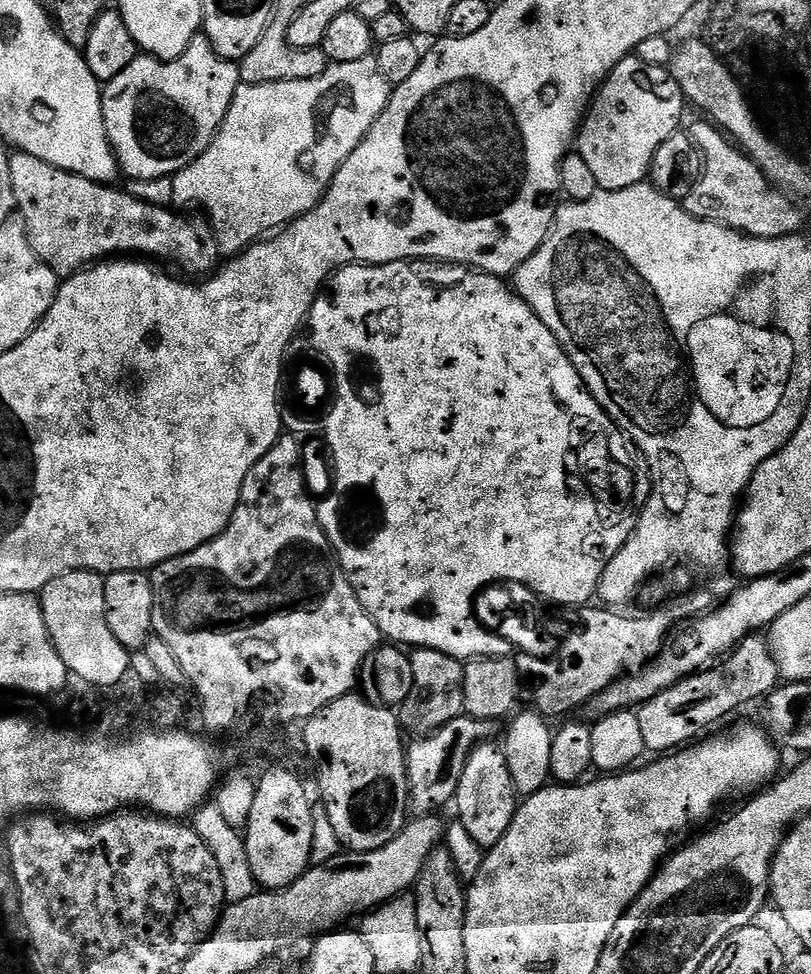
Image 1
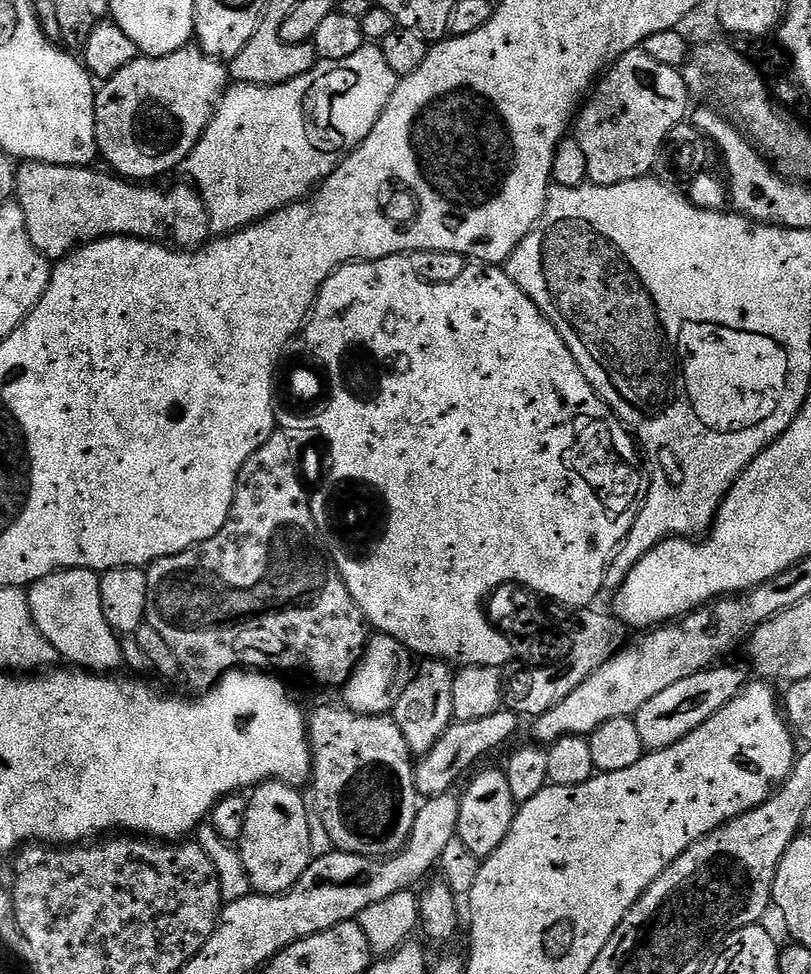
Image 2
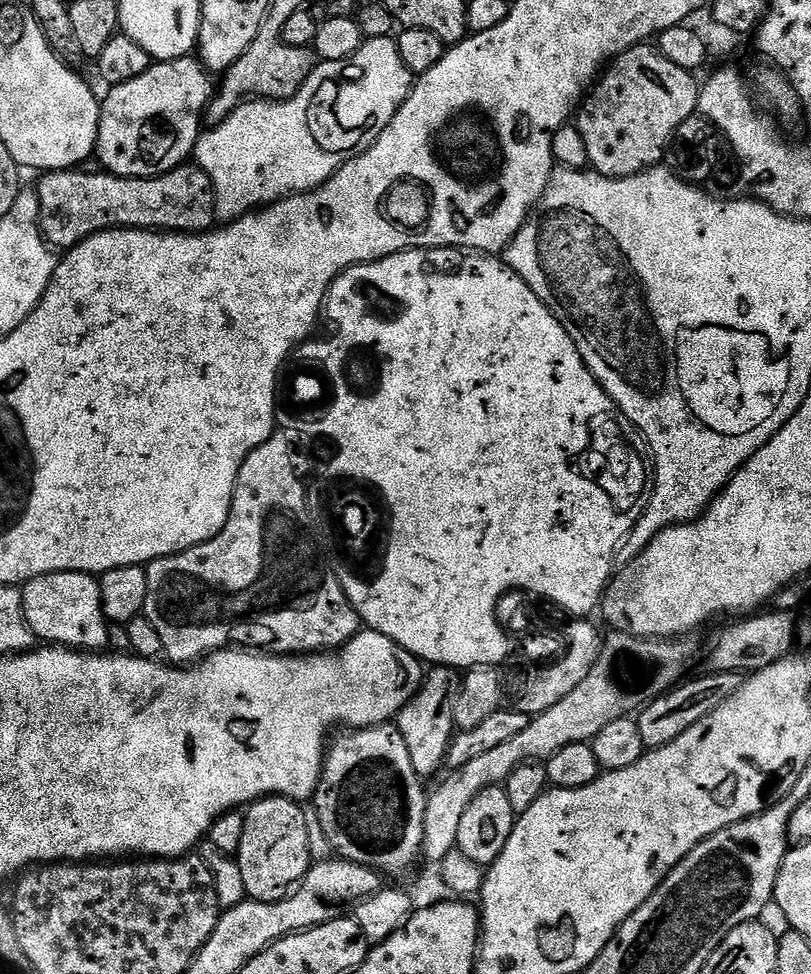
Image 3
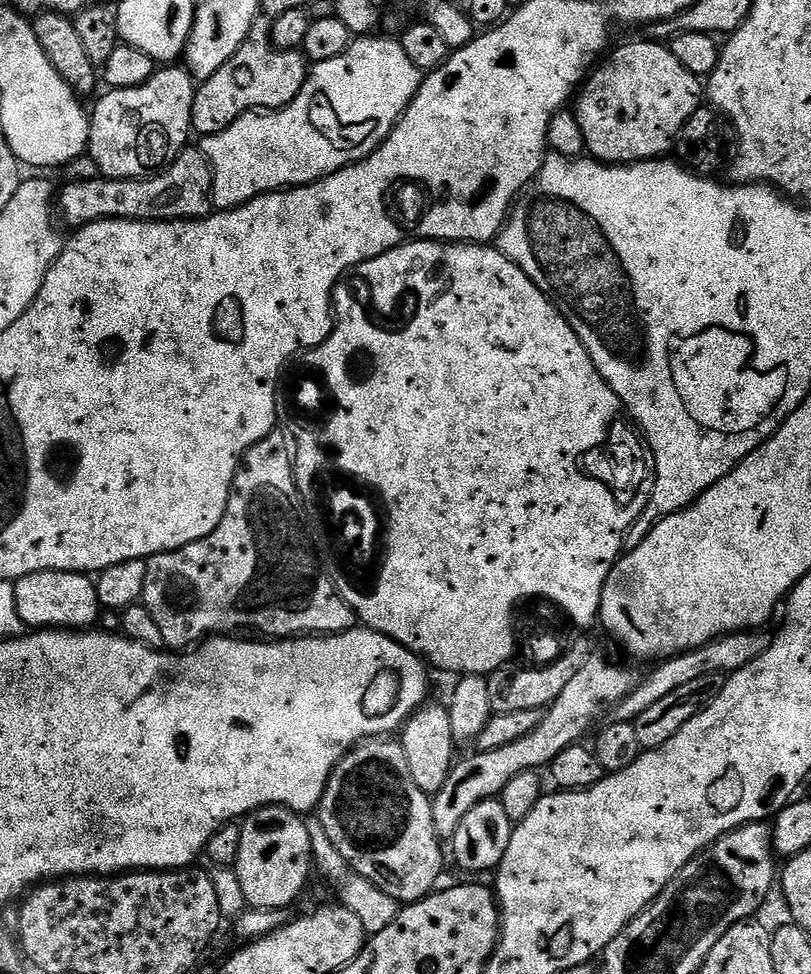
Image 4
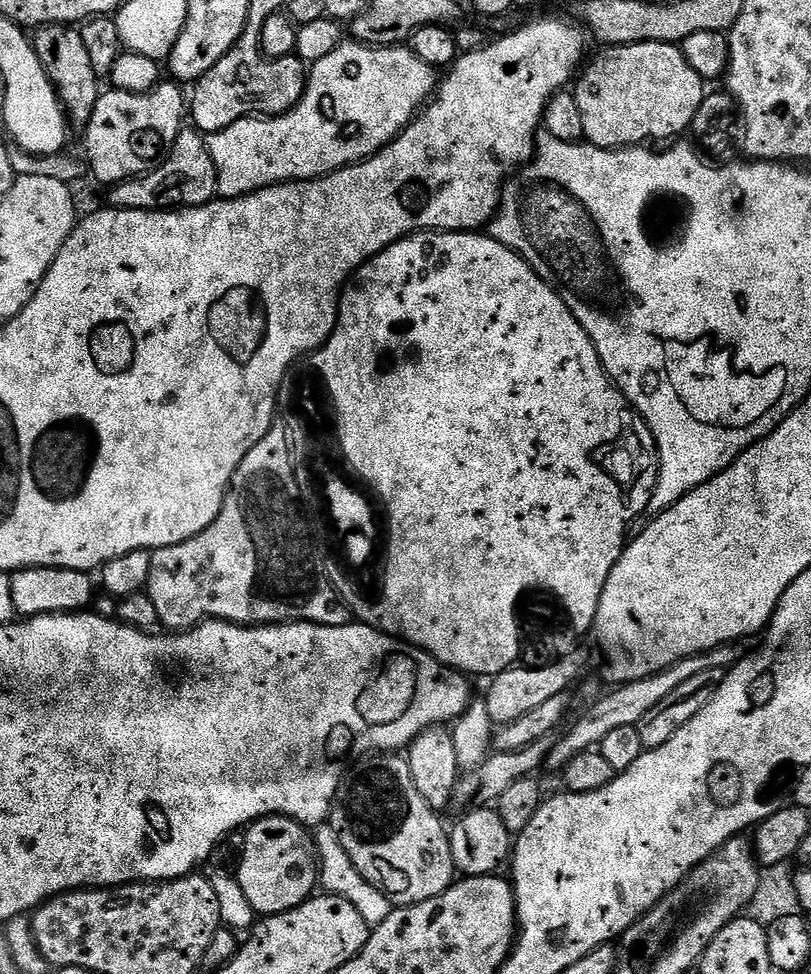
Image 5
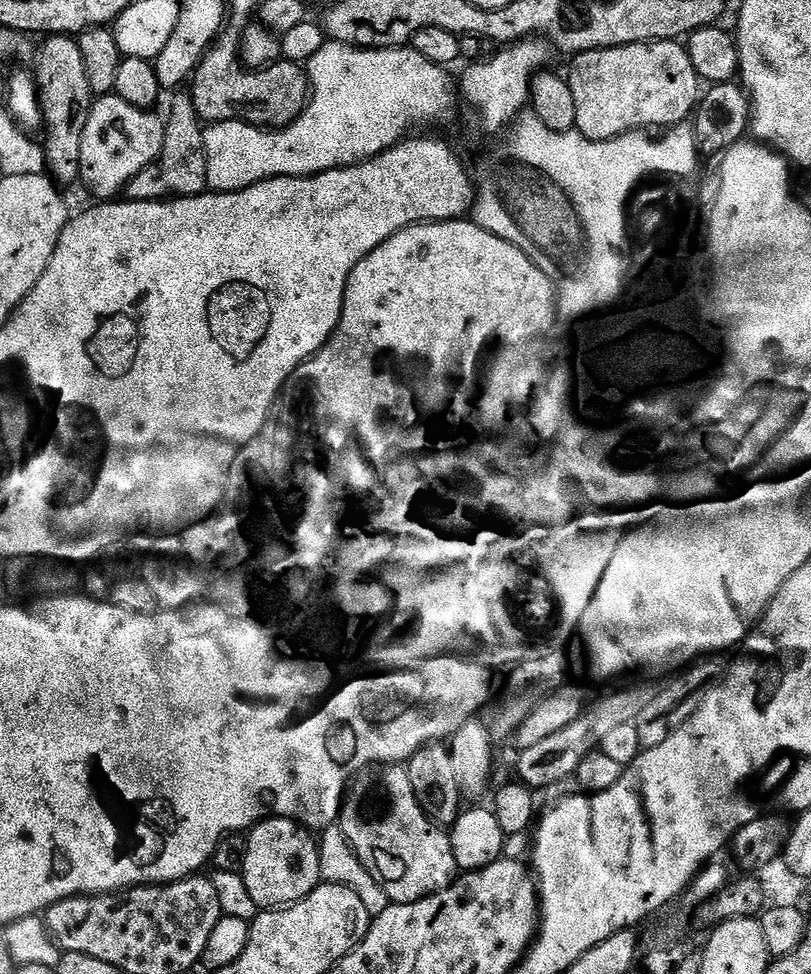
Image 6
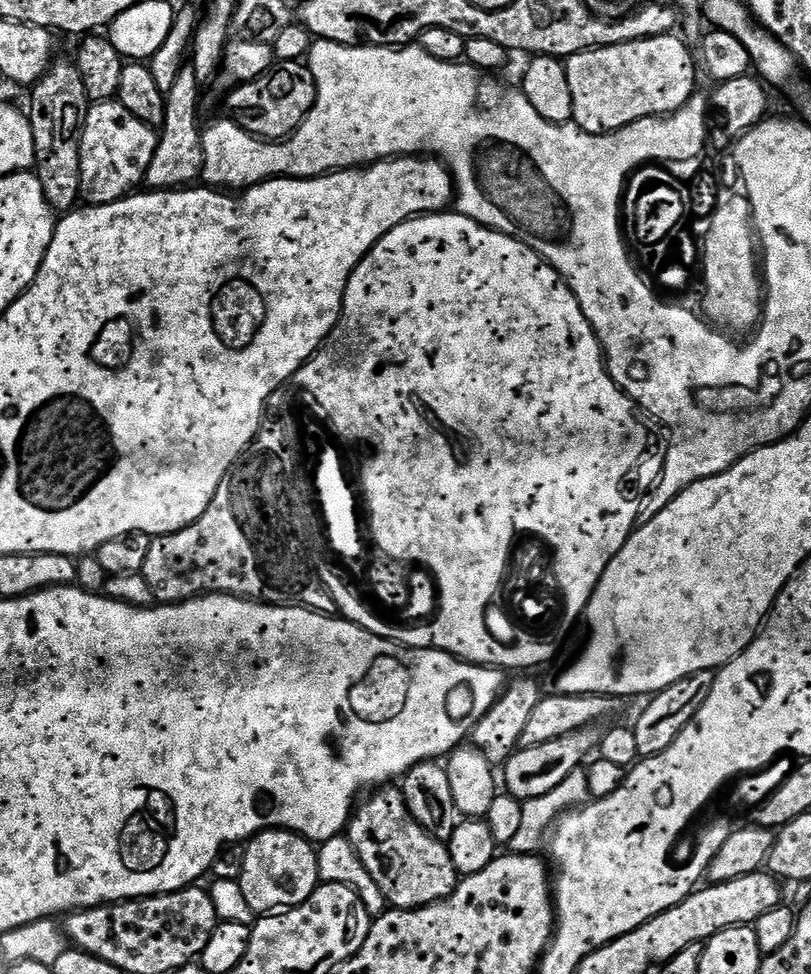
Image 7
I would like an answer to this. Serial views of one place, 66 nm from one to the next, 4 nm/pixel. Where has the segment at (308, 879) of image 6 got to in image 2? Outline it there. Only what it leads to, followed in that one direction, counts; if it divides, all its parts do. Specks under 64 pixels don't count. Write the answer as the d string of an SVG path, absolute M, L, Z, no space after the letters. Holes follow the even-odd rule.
M267 780L251 789L247 802L238 849L252 883L252 892L261 896L280 896L296 885L313 861L310 825L301 789L292 788L281 780Z

